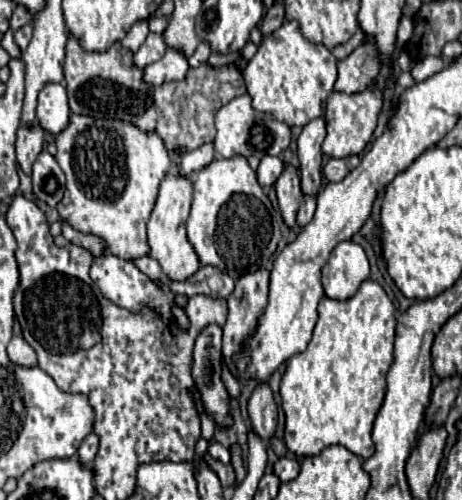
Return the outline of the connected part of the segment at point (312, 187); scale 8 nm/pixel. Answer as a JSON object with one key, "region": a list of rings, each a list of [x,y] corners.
{"region":[[[324,117],[310,121],[298,137],[298,159],[302,173],[302,193],[316,197],[322,189],[322,141],[326,137]]]}

